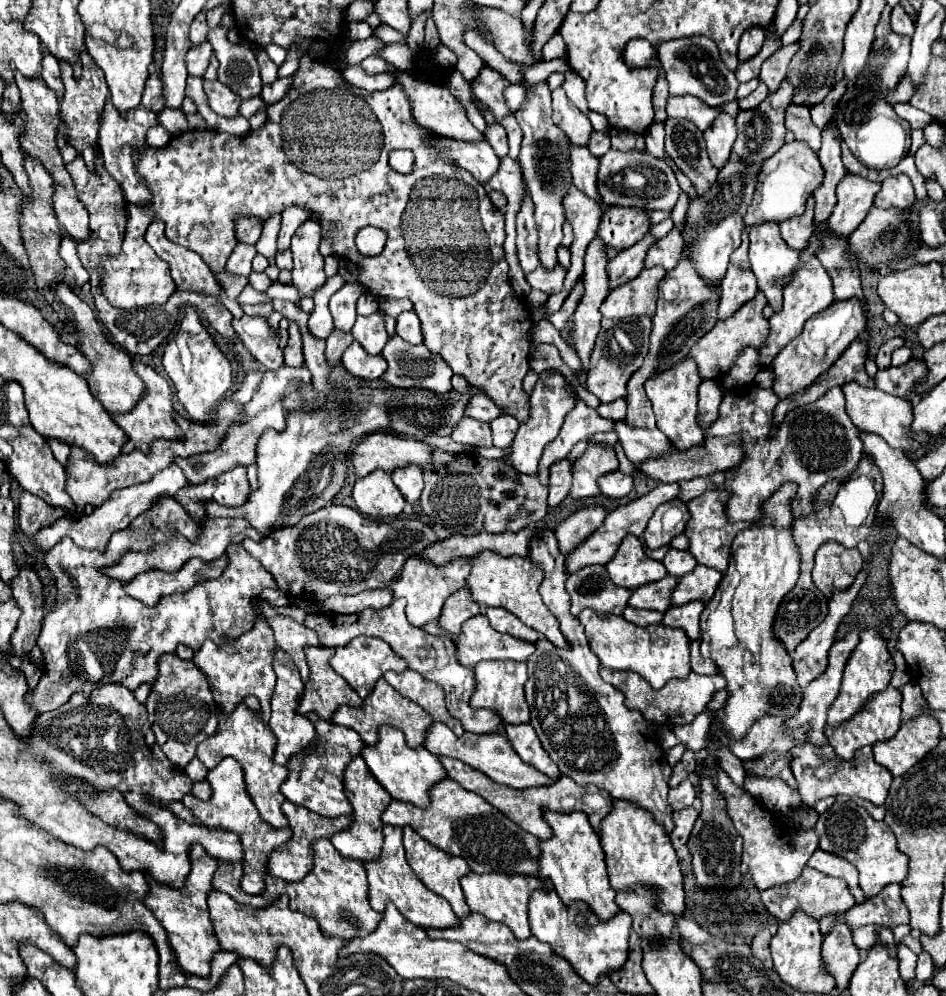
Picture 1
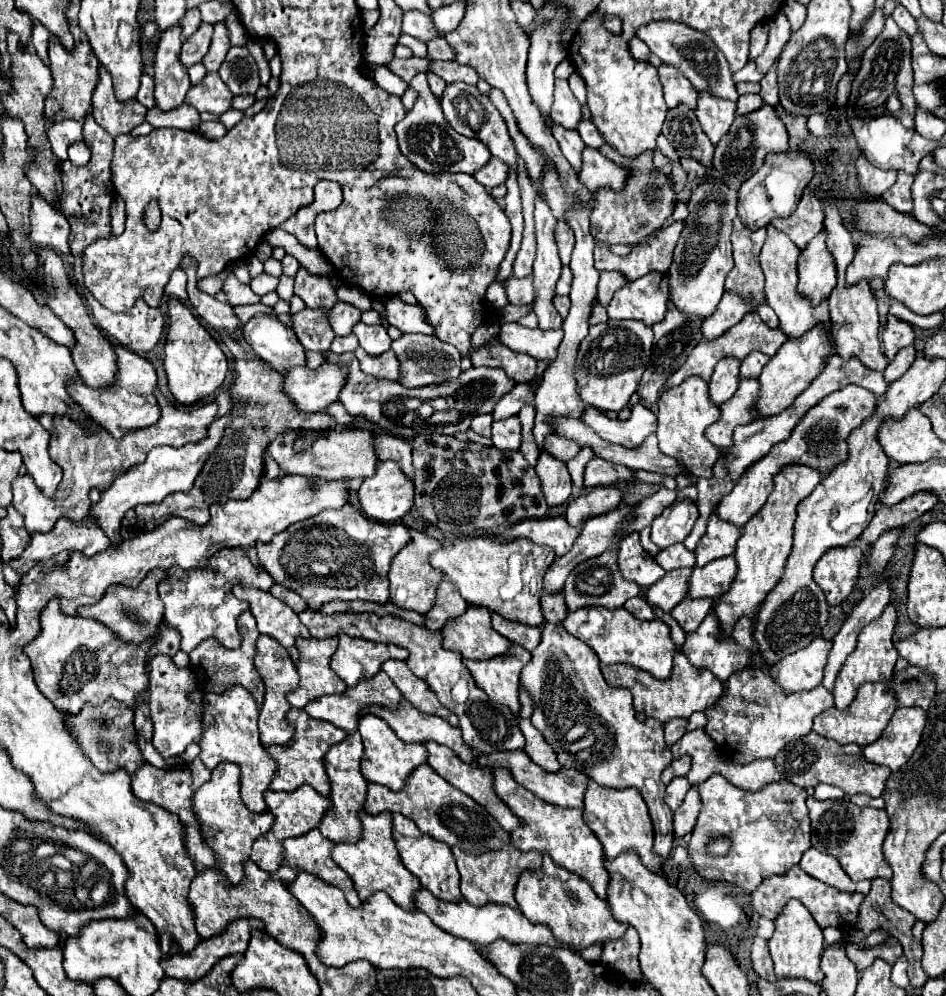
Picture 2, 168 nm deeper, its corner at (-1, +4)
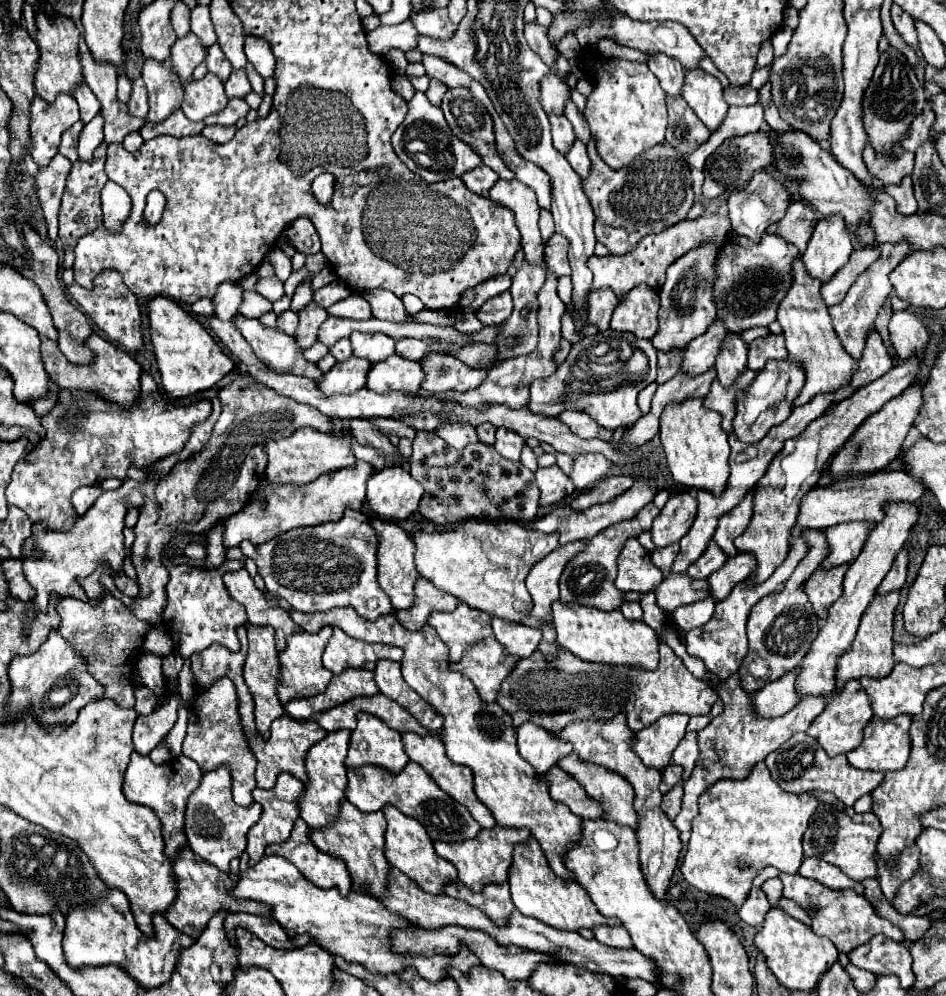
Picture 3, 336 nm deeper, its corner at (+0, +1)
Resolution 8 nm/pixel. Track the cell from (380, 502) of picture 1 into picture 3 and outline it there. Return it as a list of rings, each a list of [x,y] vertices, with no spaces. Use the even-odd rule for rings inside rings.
[[[399,465],[377,471],[367,481],[367,503],[385,519],[407,519],[417,511],[423,487]]]

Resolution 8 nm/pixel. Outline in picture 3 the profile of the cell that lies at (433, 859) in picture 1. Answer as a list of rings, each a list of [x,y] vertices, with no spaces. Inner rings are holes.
[[[393,805],[383,807],[385,819],[387,819],[387,831],[385,831],[385,857],[389,861],[391,867],[397,867],[401,873],[405,873],[409,879],[415,879],[415,883],[419,883],[419,887],[423,887],[423,891],[439,895],[443,893],[443,885],[447,881],[457,879],[457,869],[441,859],[435,849],[433,849],[433,841],[429,839],[425,827],[417,821],[411,819],[407,815],[403,815],[399,809],[395,809]]]

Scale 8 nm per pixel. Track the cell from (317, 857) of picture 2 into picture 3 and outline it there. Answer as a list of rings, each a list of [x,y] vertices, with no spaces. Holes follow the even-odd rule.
[[[303,819],[295,821],[291,837],[285,843],[267,845],[265,855],[271,853],[291,861],[305,879],[321,889],[337,887],[341,895],[347,895],[351,889],[351,875],[347,875],[343,861],[335,859],[335,855],[323,855],[323,851],[311,843],[309,827],[303,823]]]

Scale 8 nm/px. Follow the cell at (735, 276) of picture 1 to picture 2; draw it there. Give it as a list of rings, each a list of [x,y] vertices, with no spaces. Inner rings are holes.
[[[726,292],[712,316],[708,316],[702,324],[704,338],[718,338],[728,328],[738,324],[746,312],[754,310],[752,300],[746,300],[742,296],[734,296],[732,292]]]

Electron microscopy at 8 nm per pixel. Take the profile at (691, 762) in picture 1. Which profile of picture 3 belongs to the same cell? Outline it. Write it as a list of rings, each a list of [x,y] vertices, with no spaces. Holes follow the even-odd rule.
[[[669,765],[661,775],[663,775],[663,779],[661,779],[661,793],[667,793],[671,787],[675,787],[677,783],[681,783],[683,767],[679,767],[679,765]]]

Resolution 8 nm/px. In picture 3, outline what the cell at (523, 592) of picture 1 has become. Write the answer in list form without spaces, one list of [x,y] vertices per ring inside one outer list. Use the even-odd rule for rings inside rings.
[[[467,521],[451,531],[411,533],[415,543],[415,565],[423,579],[433,581],[441,591],[451,591],[451,595],[473,609],[515,623],[521,623],[531,611],[531,595],[525,587],[527,571],[559,547],[557,537],[559,535],[543,535],[515,521]]]

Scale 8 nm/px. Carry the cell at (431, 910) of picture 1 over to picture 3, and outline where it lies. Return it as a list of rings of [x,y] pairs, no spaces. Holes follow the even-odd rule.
[[[341,799],[339,803],[339,815],[333,823],[329,823],[323,829],[309,829],[311,841],[325,853],[341,857],[347,863],[347,869],[353,879],[353,891],[369,889],[373,895],[383,895],[387,887],[387,875],[389,865],[383,855],[383,835],[385,835],[385,817],[383,811],[373,813],[361,813],[355,805],[347,803],[347,799]]]

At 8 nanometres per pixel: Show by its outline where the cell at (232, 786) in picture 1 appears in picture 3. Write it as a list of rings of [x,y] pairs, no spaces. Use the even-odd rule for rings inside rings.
[[[223,765],[215,771],[203,775],[199,787],[187,799],[185,811],[185,837],[189,847],[207,863],[215,865],[221,871],[229,871],[229,861],[233,857],[241,857],[247,847],[247,831],[259,821],[261,807],[249,805],[239,807],[231,797],[231,773],[229,767]]]

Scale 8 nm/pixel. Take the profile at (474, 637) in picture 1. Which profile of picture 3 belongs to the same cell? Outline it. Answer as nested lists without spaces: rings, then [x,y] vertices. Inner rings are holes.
[[[459,603],[451,613],[433,613],[427,623],[437,631],[439,639],[449,647],[449,661],[461,659],[463,651],[485,637],[491,637],[491,615]]]

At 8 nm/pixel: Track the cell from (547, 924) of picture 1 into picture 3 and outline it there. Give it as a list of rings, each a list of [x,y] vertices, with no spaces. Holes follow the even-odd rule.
[[[529,837],[525,843],[517,843],[513,849],[513,863],[509,867],[509,877],[507,883],[511,887],[511,899],[515,903],[515,907],[527,915],[527,917],[535,917],[555,929],[563,929],[563,931],[579,931],[581,927],[593,929],[597,925],[617,925],[619,921],[615,919],[607,919],[603,917],[597,907],[593,905],[593,901],[589,899],[587,891],[575,883],[575,881],[565,881],[559,879],[551,867],[547,865],[547,859],[539,847],[539,843],[535,843],[533,837]]]

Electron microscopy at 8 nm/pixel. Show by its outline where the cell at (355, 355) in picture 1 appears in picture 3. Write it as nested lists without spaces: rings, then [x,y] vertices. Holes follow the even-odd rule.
[[[391,355],[389,359],[375,363],[369,371],[367,387],[379,393],[385,391],[403,391],[403,393],[415,393],[421,389],[425,375],[421,363],[407,361],[399,355]]]

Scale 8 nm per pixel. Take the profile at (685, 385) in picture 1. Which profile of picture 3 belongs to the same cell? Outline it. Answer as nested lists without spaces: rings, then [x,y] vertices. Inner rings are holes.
[[[687,399],[683,403],[667,405],[661,417],[661,445],[667,455],[667,465],[673,479],[695,491],[709,491],[711,495],[721,495],[727,487],[729,477],[729,441],[727,433],[721,429],[721,415],[703,407],[703,399]]]

